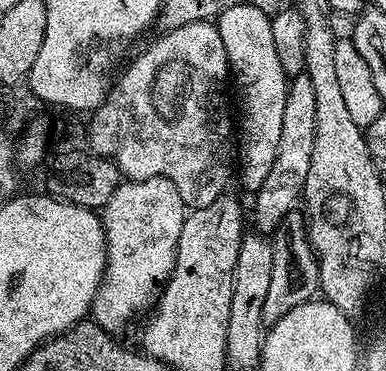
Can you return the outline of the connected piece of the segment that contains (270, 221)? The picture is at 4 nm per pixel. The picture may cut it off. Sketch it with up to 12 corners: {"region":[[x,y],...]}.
{"region":[[305,71],[286,86],[280,147],[253,194],[273,234],[299,204],[316,147],[316,95]]}

